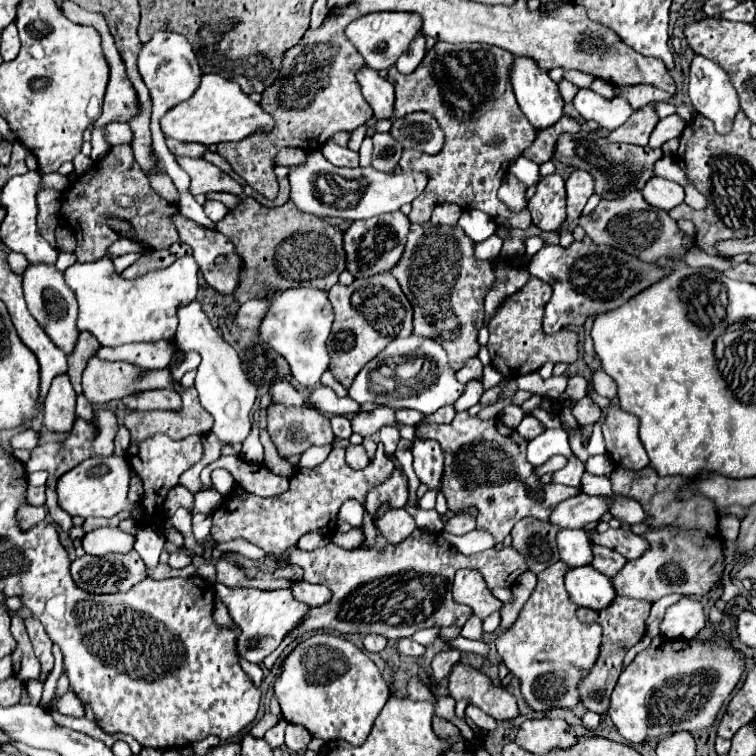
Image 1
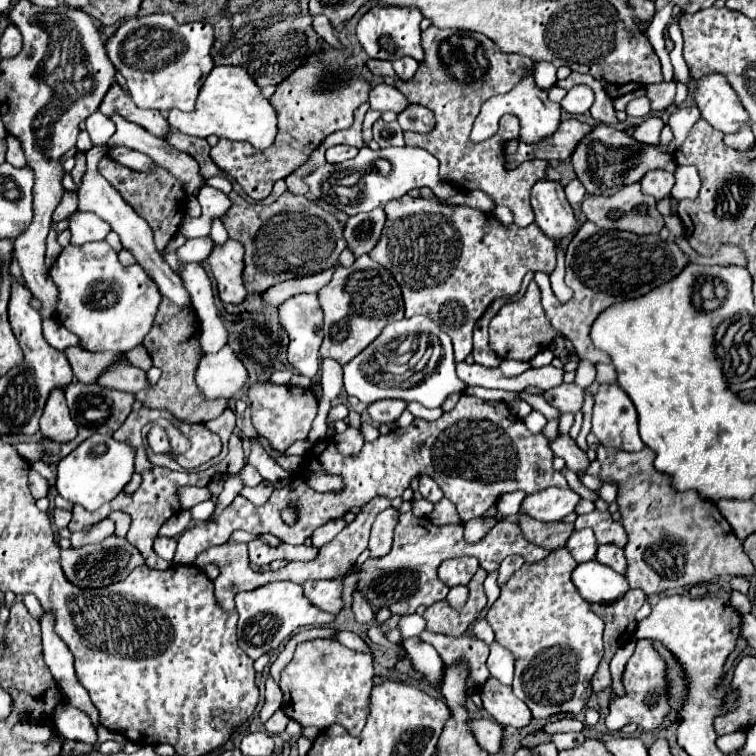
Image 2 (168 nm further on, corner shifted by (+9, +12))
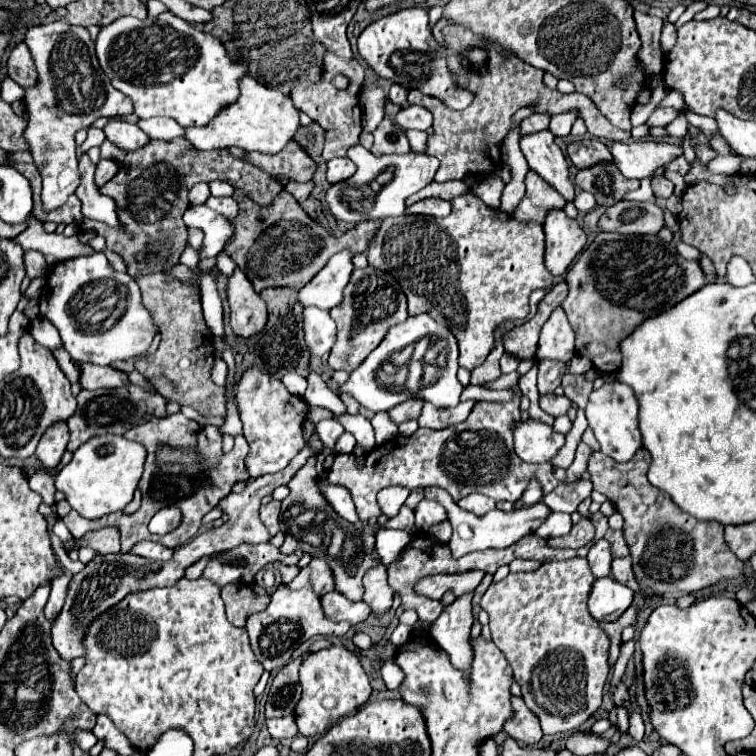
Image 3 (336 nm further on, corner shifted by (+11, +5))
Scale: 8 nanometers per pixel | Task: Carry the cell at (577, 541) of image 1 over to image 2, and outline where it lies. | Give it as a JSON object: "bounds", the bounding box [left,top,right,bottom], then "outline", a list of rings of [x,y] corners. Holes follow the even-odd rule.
{"bounds":[565,528,597,562],"outline":[[[591,528],[575,530],[575,532],[569,536],[565,548],[571,550],[571,556],[573,556],[577,562],[593,560],[593,558],[595,558],[595,550],[597,550],[597,542],[595,542],[595,536],[593,536]]]}

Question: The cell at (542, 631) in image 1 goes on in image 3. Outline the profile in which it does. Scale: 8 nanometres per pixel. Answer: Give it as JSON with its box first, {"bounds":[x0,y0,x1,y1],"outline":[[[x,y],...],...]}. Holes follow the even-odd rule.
{"bounds":[481,559,609,735],"outline":[[[567,559],[567,561],[551,561],[551,563],[543,563],[537,571],[531,573],[511,573],[507,575],[503,581],[499,583],[491,583],[491,587],[485,591],[483,599],[481,599],[481,609],[485,609],[489,613],[489,627],[491,627],[491,639],[493,643],[505,653],[507,661],[513,667],[515,673],[515,681],[521,685],[523,691],[523,699],[527,703],[527,707],[541,719],[541,729],[545,735],[559,735],[559,733],[569,733],[569,731],[577,731],[599,707],[603,701],[603,687],[609,675],[609,637],[605,635],[605,631],[601,629],[599,621],[595,621],[587,609],[587,599],[589,599],[589,591],[593,587],[595,575],[589,571],[589,561],[587,559]]]}

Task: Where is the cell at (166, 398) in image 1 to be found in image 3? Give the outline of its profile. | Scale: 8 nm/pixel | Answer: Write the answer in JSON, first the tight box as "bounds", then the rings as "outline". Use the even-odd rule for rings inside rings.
{"bounds":[79,363,129,389],"outline":[[[83,363],[81,365],[81,379],[79,379],[83,389],[113,389],[113,387],[123,387],[129,385],[127,373],[117,371],[113,367],[101,367],[93,363]]]}

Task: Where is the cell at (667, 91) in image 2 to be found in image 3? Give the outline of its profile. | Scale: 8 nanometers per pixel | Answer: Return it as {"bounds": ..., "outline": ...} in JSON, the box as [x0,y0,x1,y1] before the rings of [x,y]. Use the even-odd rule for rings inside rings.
{"bounds":[649,109,679,127],"outline":[[[657,109],[653,111],[653,115],[649,117],[649,125],[655,125],[655,127],[667,127],[679,113],[675,109]]]}

